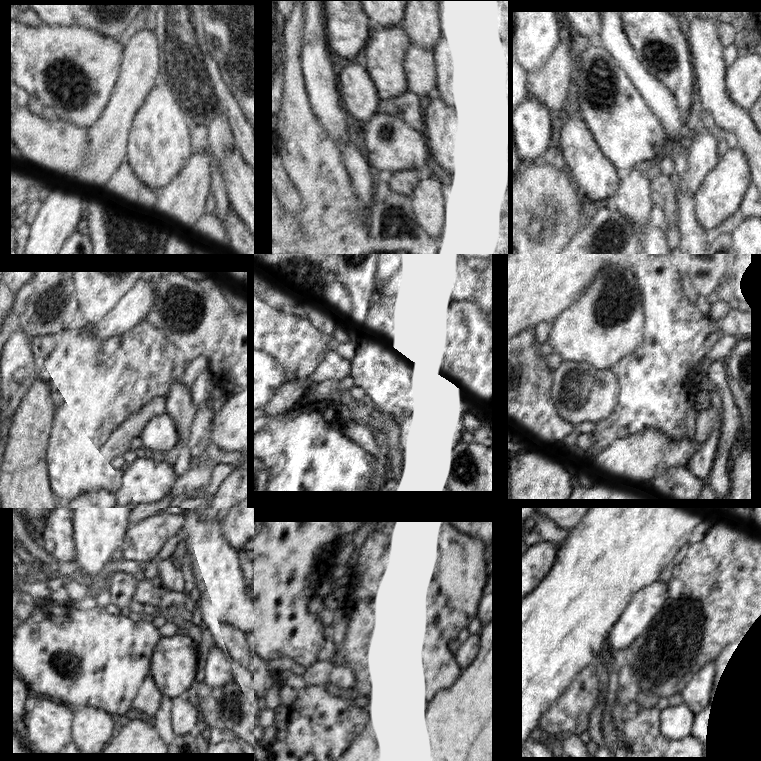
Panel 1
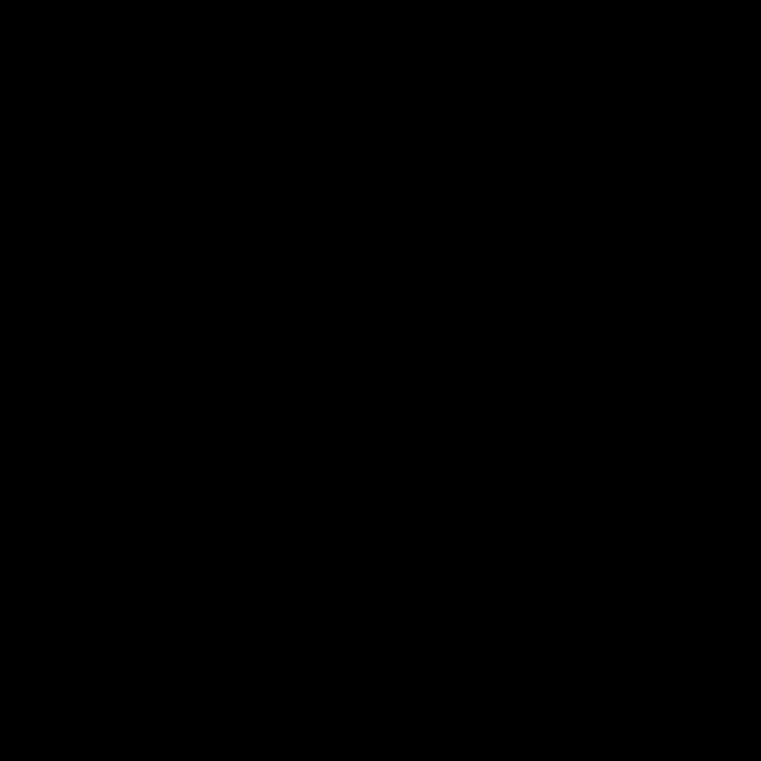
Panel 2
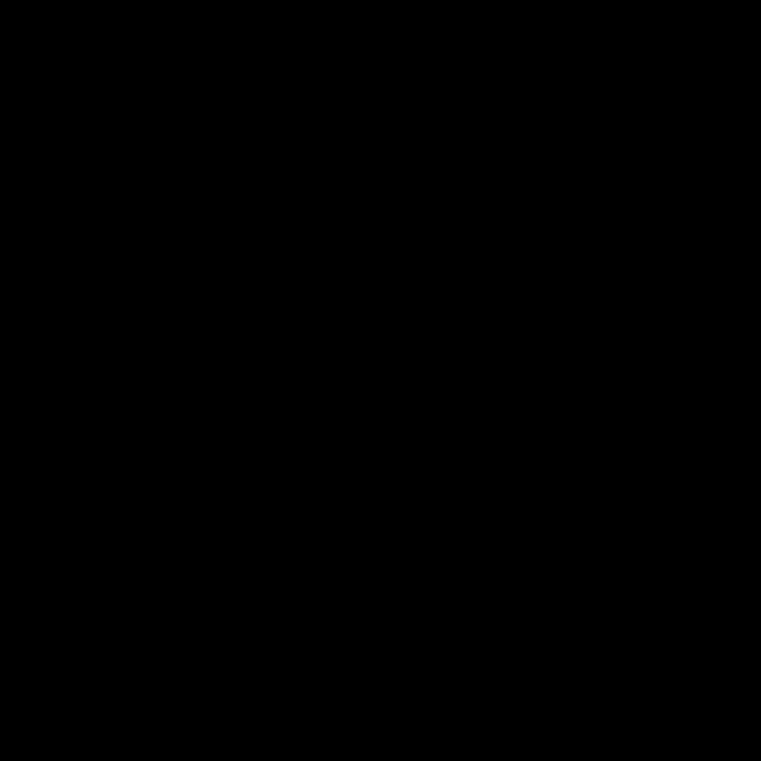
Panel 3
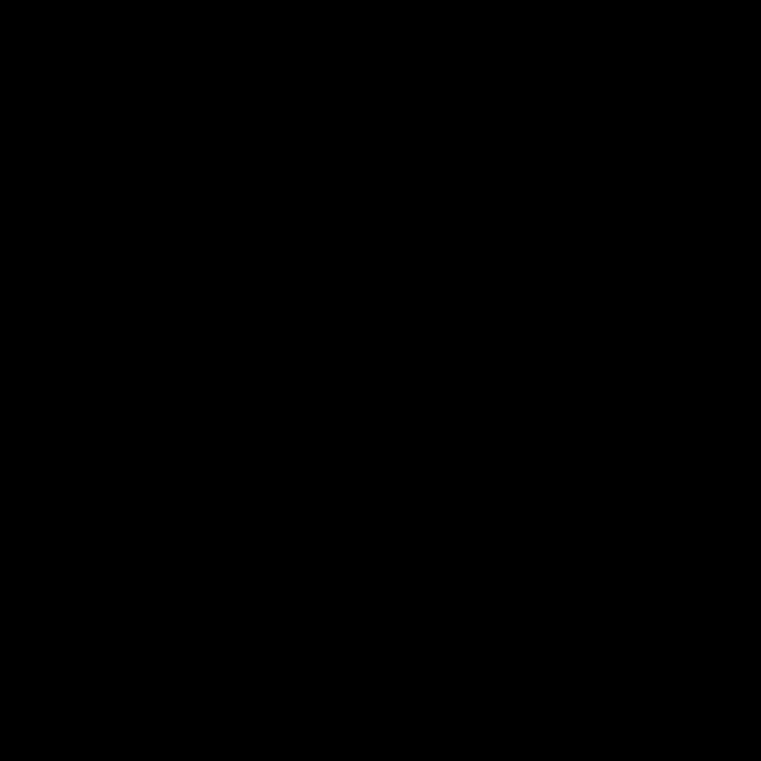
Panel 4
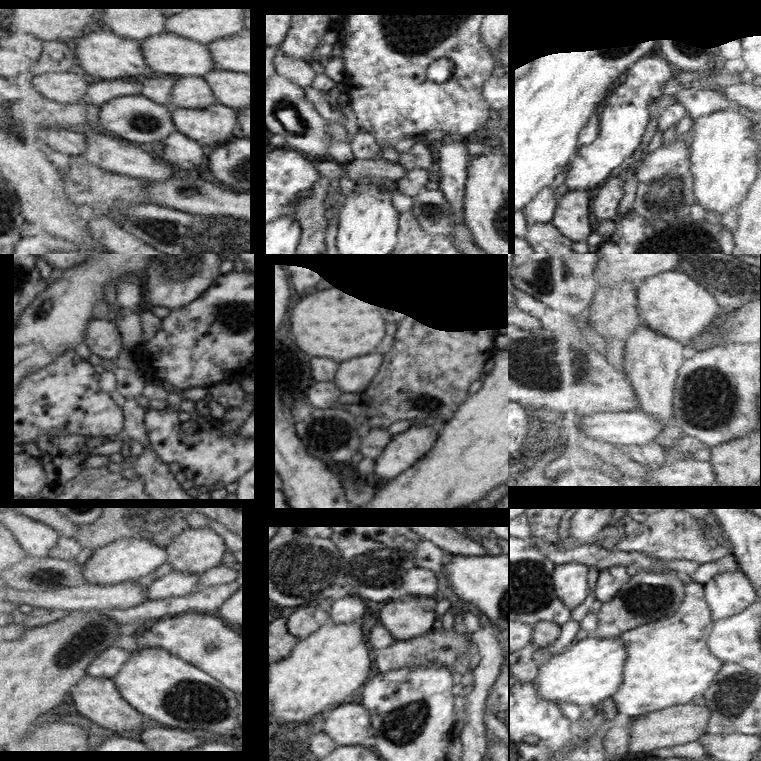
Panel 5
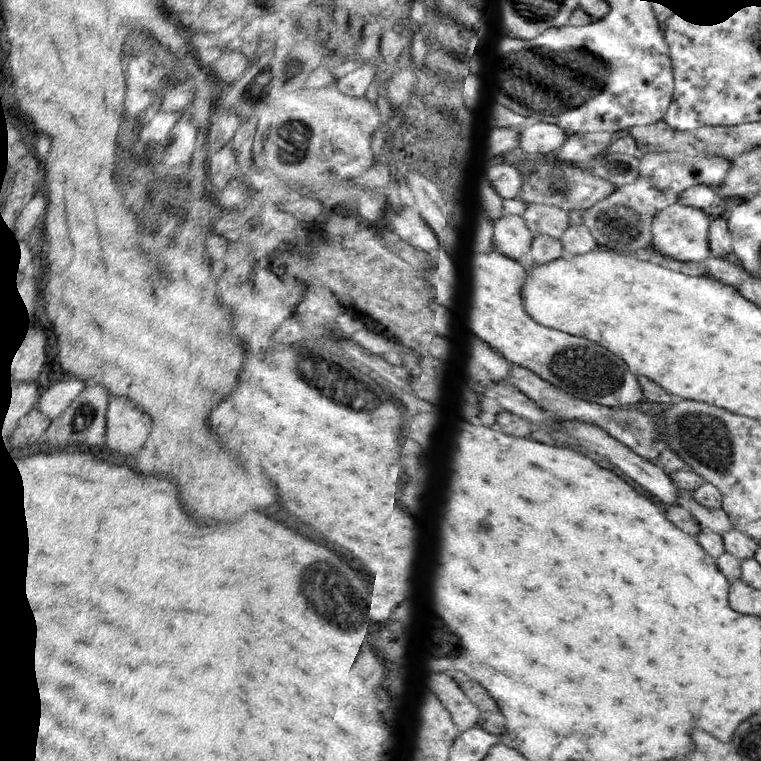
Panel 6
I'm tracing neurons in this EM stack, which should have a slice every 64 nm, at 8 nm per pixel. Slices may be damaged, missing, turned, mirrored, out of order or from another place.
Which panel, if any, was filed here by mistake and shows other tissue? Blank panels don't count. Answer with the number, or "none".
6

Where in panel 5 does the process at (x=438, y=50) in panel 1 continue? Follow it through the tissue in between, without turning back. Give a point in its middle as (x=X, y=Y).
(x=170, y=55)

